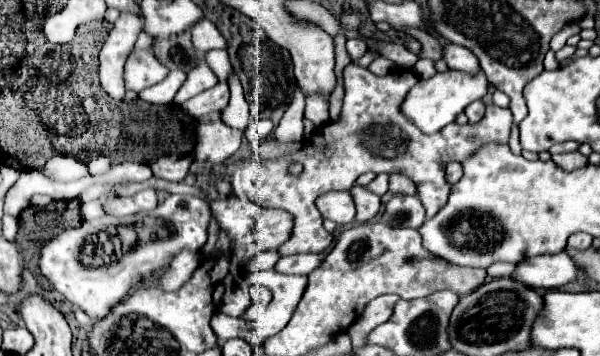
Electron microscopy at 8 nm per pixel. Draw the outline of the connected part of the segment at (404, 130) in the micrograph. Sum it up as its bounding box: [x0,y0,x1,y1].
[243,62,512,256]

